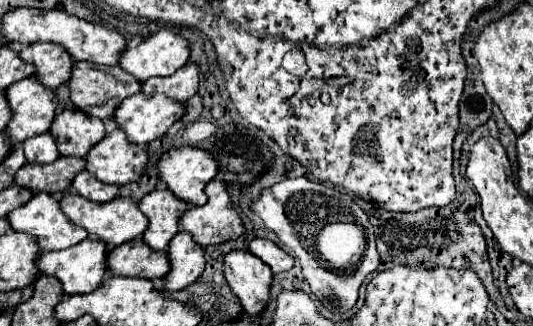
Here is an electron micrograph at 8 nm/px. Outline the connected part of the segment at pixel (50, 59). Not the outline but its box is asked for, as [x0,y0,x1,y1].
[19,43,73,89]

